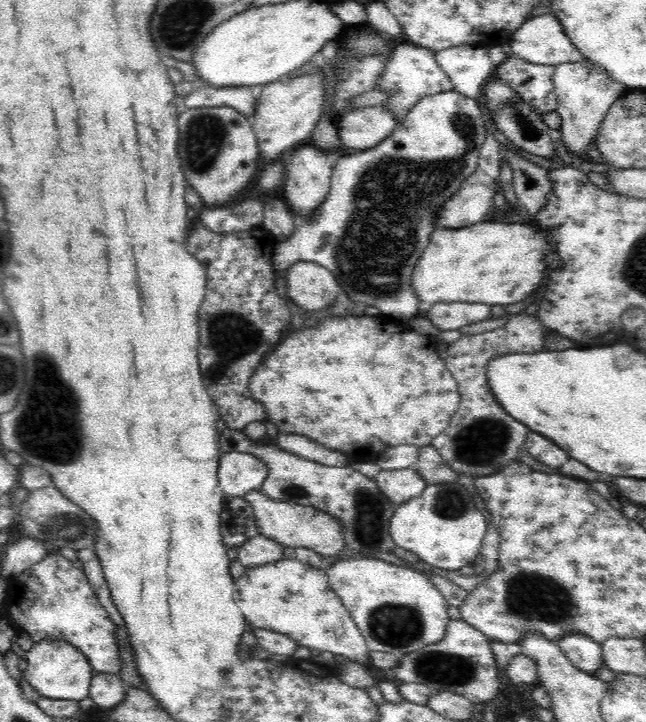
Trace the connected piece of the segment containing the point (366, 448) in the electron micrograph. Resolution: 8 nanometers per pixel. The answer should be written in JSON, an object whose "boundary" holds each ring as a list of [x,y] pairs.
{"boundary":[[[382,313],[325,320],[318,328],[303,326],[298,331],[290,330],[280,346],[264,356],[250,378],[252,397],[264,405],[266,420],[273,422],[280,433],[300,434],[330,449],[366,458],[368,452],[380,453],[398,445],[428,446],[448,428],[461,396],[457,380],[436,351],[434,337],[406,330],[392,316]]]}

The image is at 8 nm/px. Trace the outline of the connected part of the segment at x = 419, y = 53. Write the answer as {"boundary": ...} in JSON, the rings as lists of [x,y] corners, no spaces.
{"boundary":[[[405,42],[398,45],[388,56],[383,73],[379,76],[376,88],[389,94],[385,107],[402,122],[412,107],[424,96],[453,90],[450,77],[442,70],[434,56],[436,51]]]}

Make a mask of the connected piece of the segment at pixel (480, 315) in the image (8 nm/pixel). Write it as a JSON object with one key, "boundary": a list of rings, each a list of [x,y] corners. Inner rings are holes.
{"boundary":[[[441,302],[423,308],[423,315],[440,331],[458,330],[462,326],[491,318],[492,306],[484,303]]]}

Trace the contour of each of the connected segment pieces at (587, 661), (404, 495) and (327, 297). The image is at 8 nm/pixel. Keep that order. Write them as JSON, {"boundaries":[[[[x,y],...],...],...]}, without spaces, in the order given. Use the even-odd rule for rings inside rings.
{"boundaries":[[[[569,632],[556,643],[576,668],[591,676],[595,676],[596,672],[605,666],[601,644],[581,632]]],[[[411,467],[381,470],[375,480],[378,488],[394,503],[394,506],[418,496],[427,485],[424,478]]],[[[315,263],[292,264],[286,272],[287,297],[305,312],[318,312],[334,304],[341,291],[334,274]]]]}

